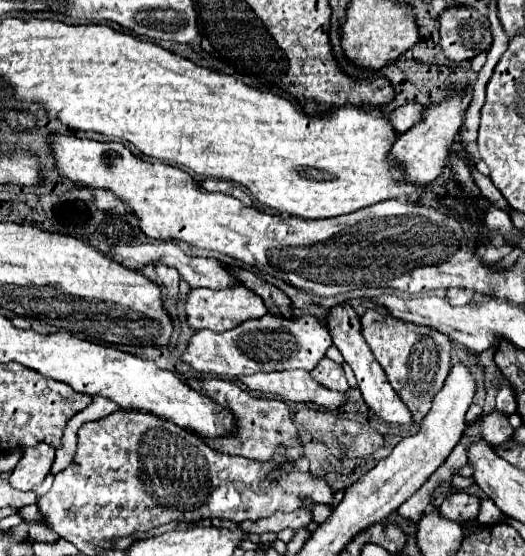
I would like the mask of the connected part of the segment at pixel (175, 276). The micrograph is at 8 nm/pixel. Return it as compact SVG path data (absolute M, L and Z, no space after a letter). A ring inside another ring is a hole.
M155 265L155 271L157 271L157 277L161 281L161 285L165 287L165 293L167 297L175 299L177 297L177 283L179 283L179 273L175 273L175 269L171 269L169 265Z

